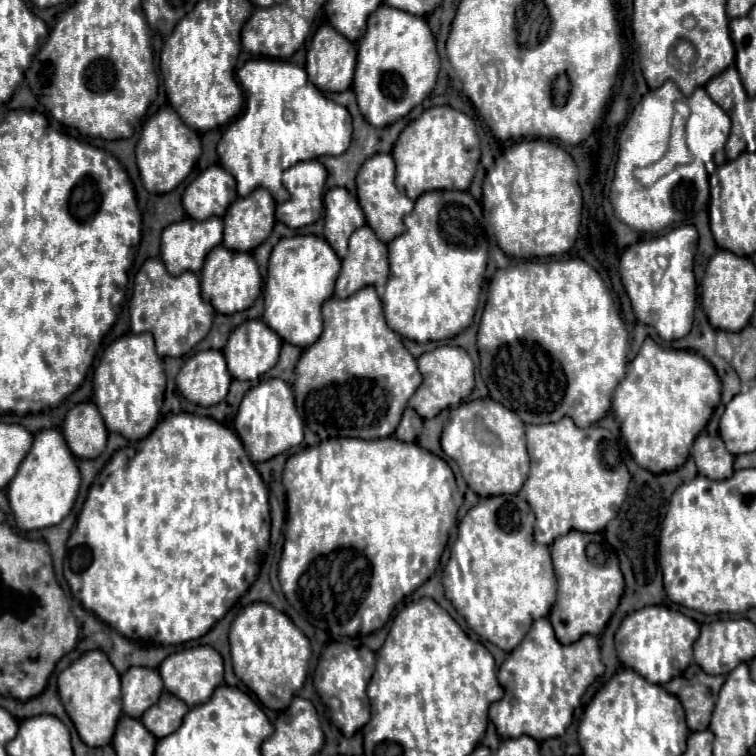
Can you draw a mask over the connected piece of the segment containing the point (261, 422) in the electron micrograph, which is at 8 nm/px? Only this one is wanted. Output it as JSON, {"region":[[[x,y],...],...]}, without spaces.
{"region":[[[270,378],[270,380],[258,382],[256,386],[252,386],[246,392],[246,396],[238,408],[234,428],[236,428],[236,434],[240,436],[246,452],[250,454],[250,458],[254,462],[266,462],[266,460],[274,458],[276,454],[282,454],[288,448],[300,444],[304,438],[304,422],[296,412],[292,388],[280,378]]]}

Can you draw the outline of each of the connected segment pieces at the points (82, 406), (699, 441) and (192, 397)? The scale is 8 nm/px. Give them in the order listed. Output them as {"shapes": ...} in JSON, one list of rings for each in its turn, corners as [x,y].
{"shapes":[[[[80,402],[66,412],[62,434],[76,458],[98,458],[106,446],[108,430],[94,402]]],[[[700,434],[692,446],[692,456],[696,460],[698,474],[712,478],[712,480],[724,480],[730,478],[734,468],[734,456],[728,454],[722,438],[718,434]]],[[[202,350],[186,360],[176,376],[182,396],[200,406],[212,406],[226,398],[232,376],[220,350]]]]}

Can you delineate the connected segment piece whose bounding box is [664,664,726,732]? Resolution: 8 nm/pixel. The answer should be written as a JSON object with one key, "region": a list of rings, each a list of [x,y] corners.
{"region":[[[692,664],[680,676],[664,684],[672,696],[680,698],[686,708],[686,722],[690,730],[706,730],[712,718],[716,696],[724,684],[726,676],[710,676],[700,666]]]}

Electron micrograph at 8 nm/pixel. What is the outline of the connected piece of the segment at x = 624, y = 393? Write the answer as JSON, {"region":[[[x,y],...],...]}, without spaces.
{"region":[[[646,338],[638,356],[630,362],[626,378],[618,384],[612,400],[612,412],[616,414],[616,420],[620,424],[620,432],[628,444],[630,454],[634,460],[654,472],[670,472],[682,466],[690,454],[690,446],[694,438],[700,434],[700,430],[708,424],[714,411],[714,406],[720,402],[720,378],[716,370],[712,370],[712,364],[690,350],[666,350],[658,346],[652,338]]]}

